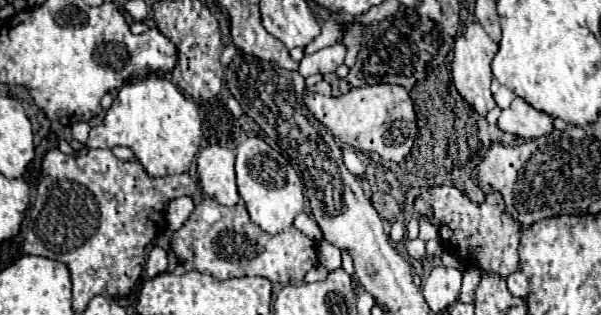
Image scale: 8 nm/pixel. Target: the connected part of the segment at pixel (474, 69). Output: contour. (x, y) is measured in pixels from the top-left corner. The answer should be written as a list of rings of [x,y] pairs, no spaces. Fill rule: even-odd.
[[[480,23],[466,25],[464,33],[454,43],[454,61],[452,61],[452,79],[466,103],[470,103],[480,115],[486,115],[490,109],[496,107],[492,93],[490,93],[490,81],[492,81],[492,69],[490,61],[494,59],[498,51],[498,45],[488,37],[488,33],[482,29]]]

